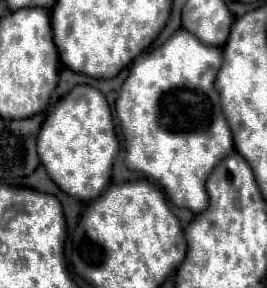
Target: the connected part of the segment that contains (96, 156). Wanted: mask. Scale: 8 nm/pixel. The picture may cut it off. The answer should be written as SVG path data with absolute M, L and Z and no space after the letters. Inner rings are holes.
M85 84L75 86L49 110L37 136L37 154L51 180L69 196L85 202L97 198L111 182L115 150L119 150L119 140L115 138L109 104L97 88Z

